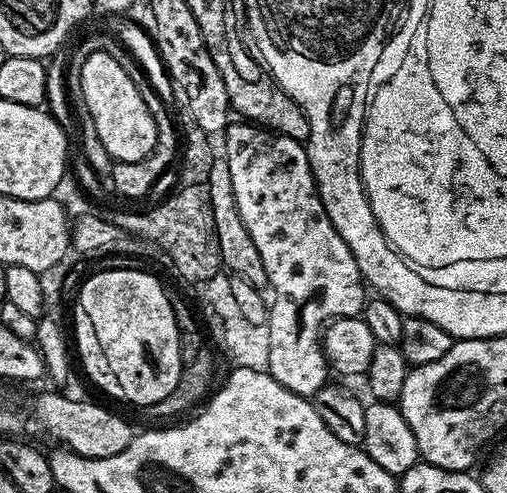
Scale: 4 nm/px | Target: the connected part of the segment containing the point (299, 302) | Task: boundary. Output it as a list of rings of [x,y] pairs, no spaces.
[[[248,120],[230,121],[223,131],[224,138],[225,151],[223,151],[223,154],[228,161],[229,171],[231,172],[231,188],[235,192],[235,204],[239,208],[239,216],[243,220],[247,232],[251,232],[251,240],[255,240],[255,248],[259,248],[259,256],[263,256],[263,268],[267,268],[267,280],[269,281],[268,289],[270,291],[273,290],[273,298],[271,294],[271,301],[268,303],[269,317],[267,325],[269,327],[269,339],[271,340],[271,356],[269,357],[267,373],[279,384],[283,384],[283,388],[287,388],[296,394],[312,396],[315,392],[319,392],[319,388],[326,386],[331,378],[331,367],[329,361],[325,359],[323,331],[326,325],[332,322],[334,318],[356,318],[362,313],[367,301],[367,294],[365,294],[367,283],[361,277],[361,269],[351,252],[351,248],[347,248],[343,236],[339,236],[339,232],[335,232],[335,228],[323,208],[323,200],[319,196],[317,185],[311,172],[308,149],[293,138],[275,134],[273,131],[266,130]]]

